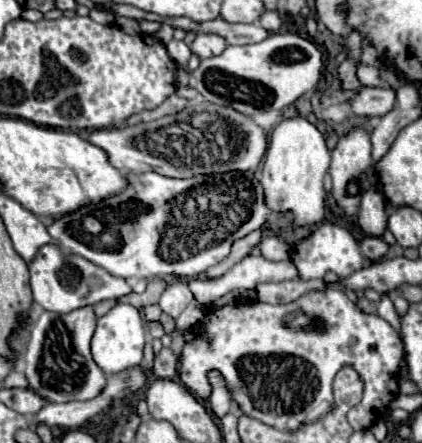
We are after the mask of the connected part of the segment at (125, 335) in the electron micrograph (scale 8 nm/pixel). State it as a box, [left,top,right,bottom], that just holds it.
[91,304,145,376]

